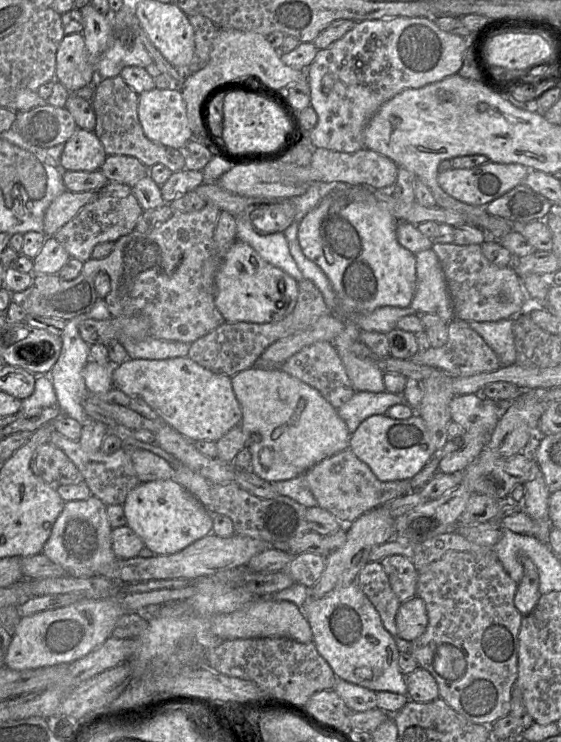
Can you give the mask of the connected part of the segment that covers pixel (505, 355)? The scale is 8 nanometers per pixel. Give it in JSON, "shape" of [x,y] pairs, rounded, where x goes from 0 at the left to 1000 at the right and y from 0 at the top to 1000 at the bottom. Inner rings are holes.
{"shape":[[[914,429],[888,434],[834,434],[836,441],[847,446],[886,478],[891,487],[891,495],[918,489],[914,435]]]}

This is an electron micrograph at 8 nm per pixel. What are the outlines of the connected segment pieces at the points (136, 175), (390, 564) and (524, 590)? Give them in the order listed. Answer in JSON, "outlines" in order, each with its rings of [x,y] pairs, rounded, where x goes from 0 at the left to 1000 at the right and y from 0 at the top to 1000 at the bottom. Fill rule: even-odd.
{"outlines":[[[[193,209],[176,229],[193,245],[225,248],[232,252],[262,237],[262,225],[246,214],[225,209]]],[[[695,748],[683,752],[677,759],[715,813],[742,802],[745,770],[725,751]]],[[[925,747],[925,756],[932,761],[934,774],[922,788],[914,807],[923,825],[936,830],[955,817],[961,805],[961,775],[947,753],[936,747]]]]}

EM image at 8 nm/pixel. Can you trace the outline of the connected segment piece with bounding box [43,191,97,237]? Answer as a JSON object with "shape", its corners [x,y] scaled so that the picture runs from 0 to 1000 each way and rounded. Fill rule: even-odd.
{"shape":[[[116,257],[86,279],[78,291],[77,314],[93,319],[125,298],[155,274],[171,265],[173,257],[130,260]]]}

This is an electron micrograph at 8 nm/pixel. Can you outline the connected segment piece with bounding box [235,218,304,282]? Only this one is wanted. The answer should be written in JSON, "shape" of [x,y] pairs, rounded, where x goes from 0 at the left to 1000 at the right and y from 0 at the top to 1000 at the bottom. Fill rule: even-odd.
{"shape":[[[419,294],[419,299],[424,323],[444,329],[469,349],[519,371],[529,380],[542,375],[517,342],[506,314],[462,315],[440,298]]]}

